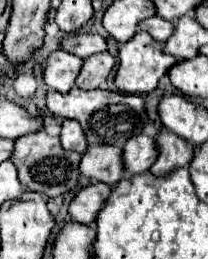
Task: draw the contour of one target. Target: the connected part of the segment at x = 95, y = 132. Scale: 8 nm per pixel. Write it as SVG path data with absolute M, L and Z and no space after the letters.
M73 87L69 93L59 93L49 89L47 91L47 107L53 115L65 117L65 119L75 119L81 123L89 145L123 145L127 139L137 135L141 127L147 123L147 113L145 113L145 101L141 95L131 95L131 93L117 93L117 91L103 91L103 89L93 89L93 91L83 91L79 87Z

